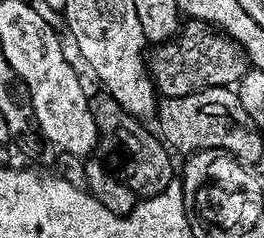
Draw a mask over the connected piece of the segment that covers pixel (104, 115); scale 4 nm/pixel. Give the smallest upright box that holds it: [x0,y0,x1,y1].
[89,93,175,201]

